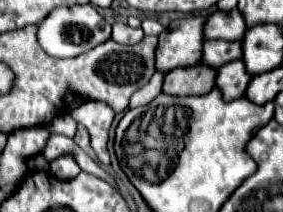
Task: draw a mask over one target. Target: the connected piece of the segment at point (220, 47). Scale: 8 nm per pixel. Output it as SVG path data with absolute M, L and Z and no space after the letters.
M207 39L203 43L203 61L213 69L219 69L227 61L235 61L243 57L243 41L221 41L221 39Z

